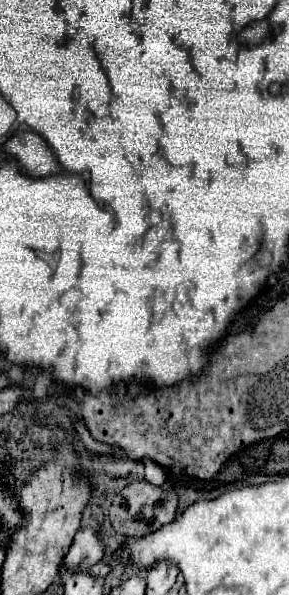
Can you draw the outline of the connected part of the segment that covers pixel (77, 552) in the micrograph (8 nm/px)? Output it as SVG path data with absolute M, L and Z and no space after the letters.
M81 527L73 539L69 553L63 557L63 565L73 573L87 571L103 557L103 543L91 529Z

